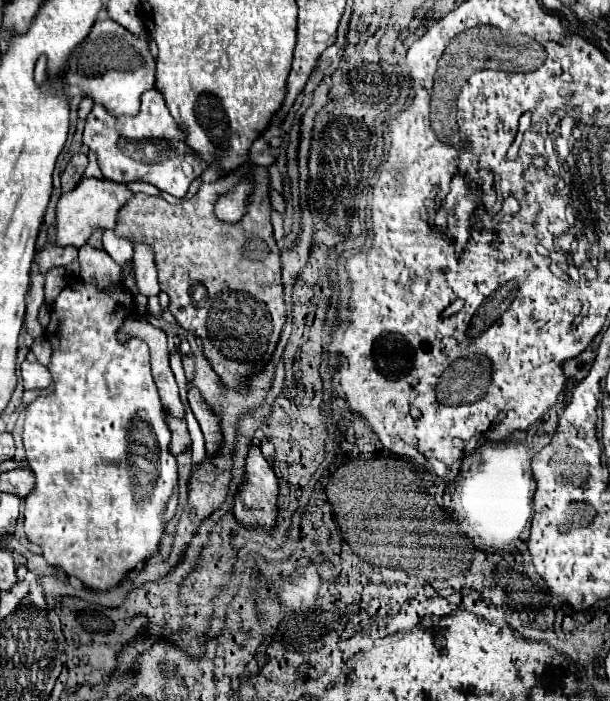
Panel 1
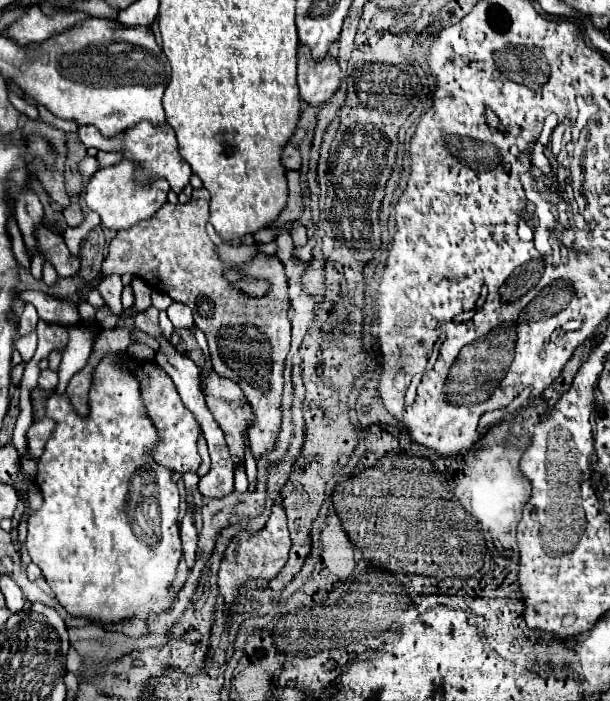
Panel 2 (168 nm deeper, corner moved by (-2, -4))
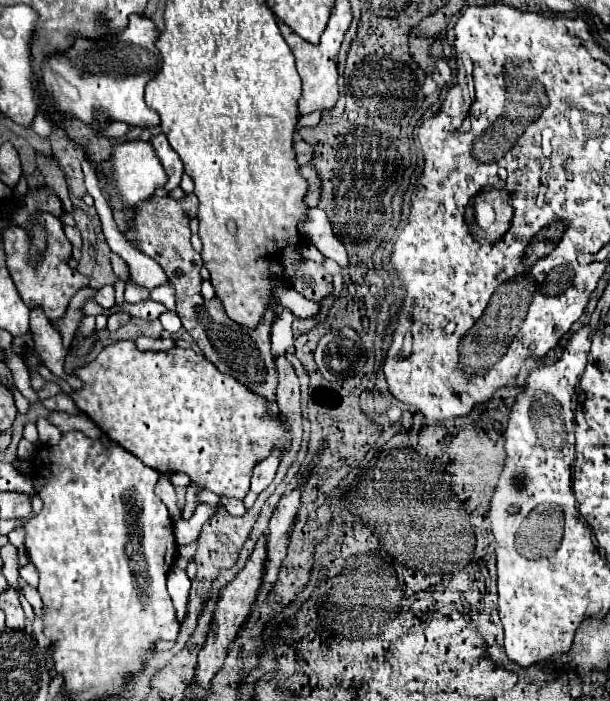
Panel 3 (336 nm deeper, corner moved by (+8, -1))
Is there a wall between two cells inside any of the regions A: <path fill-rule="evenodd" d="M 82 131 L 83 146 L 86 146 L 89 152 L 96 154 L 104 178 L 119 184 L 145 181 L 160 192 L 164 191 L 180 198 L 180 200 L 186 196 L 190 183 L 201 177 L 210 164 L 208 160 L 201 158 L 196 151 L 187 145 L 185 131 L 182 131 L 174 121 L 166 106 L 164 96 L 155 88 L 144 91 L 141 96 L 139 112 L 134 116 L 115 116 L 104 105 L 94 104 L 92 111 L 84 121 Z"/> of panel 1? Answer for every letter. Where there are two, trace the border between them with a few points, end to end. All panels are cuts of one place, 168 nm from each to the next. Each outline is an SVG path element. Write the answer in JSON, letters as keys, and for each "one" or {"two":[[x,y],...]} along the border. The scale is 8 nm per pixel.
{"A":"one"}

